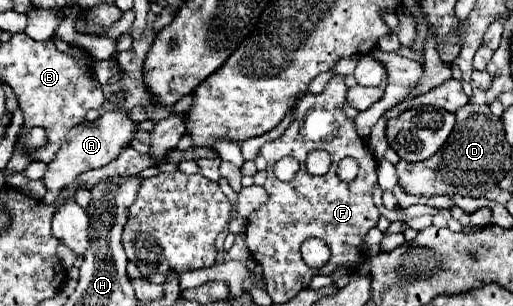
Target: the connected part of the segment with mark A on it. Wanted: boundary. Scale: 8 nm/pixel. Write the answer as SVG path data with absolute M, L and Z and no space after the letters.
M106 112L92 124L82 122L80 126L74 126L74 130L70 130L70 134L66 134L56 158L48 164L48 170L44 172L42 180L50 192L44 196L42 203L54 202L56 196L60 194L60 190L64 186L68 186L70 178L74 180L78 174L86 172L86 170L102 168L102 166L110 164L114 158L118 158L118 154L126 148L126 144L130 144L132 136L134 136L134 128L136 128L136 124L128 118L126 112Z

